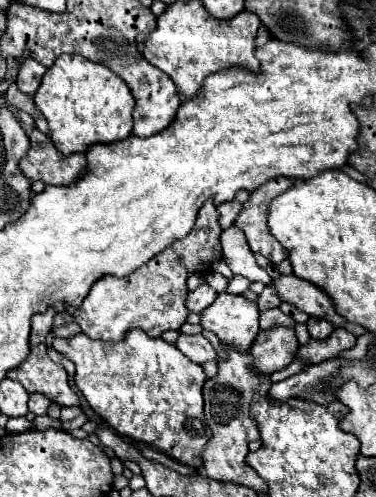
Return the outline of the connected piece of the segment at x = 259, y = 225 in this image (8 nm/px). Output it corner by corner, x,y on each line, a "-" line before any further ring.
275,177
267,183
263,183
259,189
255,189
247,203
243,203
243,209
235,221
235,225
245,233
249,247
253,253
261,253
271,263
281,263
287,259
287,251
281,247
281,243
269,233
267,227
267,207
269,203
283,191
287,191
293,185
291,179

